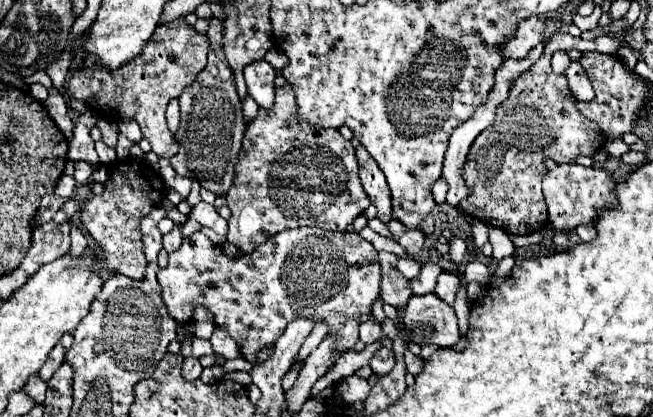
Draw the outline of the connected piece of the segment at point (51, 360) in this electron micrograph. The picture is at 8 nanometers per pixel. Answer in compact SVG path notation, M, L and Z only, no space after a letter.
M64 334L64 336L60 338L60 342L52 348L52 352L48 354L44 366L42 366L40 372L38 372L42 380L50 380L52 374L62 366L62 362L64 362L64 354L66 354L66 350L68 350L70 346L72 346L72 334Z

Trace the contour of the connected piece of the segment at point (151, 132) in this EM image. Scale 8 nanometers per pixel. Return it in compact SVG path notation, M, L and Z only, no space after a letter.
M182 18L168 26L156 28L156 34L148 40L144 50L117 70L94 68L92 58L86 58L82 68L76 70L68 84L68 96L84 100L94 112L116 116L112 120L130 118L142 128L144 138L152 144L152 152L164 158L172 158L178 150L178 141L166 126L166 106L172 98L180 96L182 90L194 82L196 74L206 66L208 38L198 34Z

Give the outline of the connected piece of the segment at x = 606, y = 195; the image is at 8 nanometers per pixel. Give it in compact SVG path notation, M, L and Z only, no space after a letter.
M556 164L544 176L544 198L548 206L548 222L560 230L570 232L580 224L594 224L598 208L616 202L614 180L604 168L586 168L580 164Z

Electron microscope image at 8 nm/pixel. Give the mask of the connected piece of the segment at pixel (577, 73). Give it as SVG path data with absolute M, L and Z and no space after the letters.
M570 60L568 68L566 68L566 78L568 78L568 84L572 88L572 92L580 98L580 100L592 100L594 98L594 90L580 66L578 60Z

